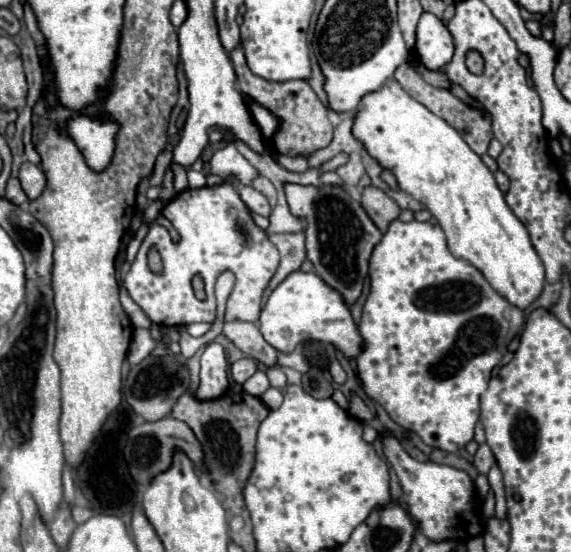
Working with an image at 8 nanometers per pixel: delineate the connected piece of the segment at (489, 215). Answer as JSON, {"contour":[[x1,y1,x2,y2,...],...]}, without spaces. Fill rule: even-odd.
{"contour":[[391,78,383,84,381,90,371,92,363,98,361,110,357,112,357,118,353,124,353,134,383,168,393,170,393,174,397,176,399,188,403,192,419,200,437,218,439,226,447,236,449,252,455,258,461,258,473,264,499,296,503,296,509,304,517,306,519,310,529,308,529,304,541,296,543,284,545,284,543,262,539,260,537,252,531,246,527,228,515,218,515,214,505,204,505,196,497,188,497,182,491,170,465,144,465,140,459,136,455,128,451,128,445,120,429,112,417,100,413,100]]}

